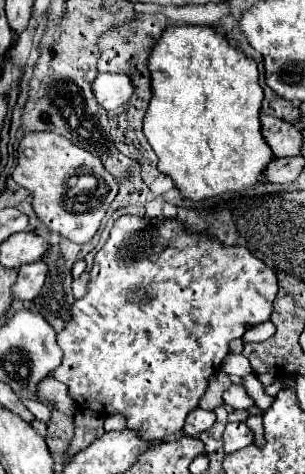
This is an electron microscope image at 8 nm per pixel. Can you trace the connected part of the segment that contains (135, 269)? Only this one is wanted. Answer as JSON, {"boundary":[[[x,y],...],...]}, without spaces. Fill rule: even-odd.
{"boundary":[[[120,216],[114,226],[110,228],[110,236],[106,244],[98,250],[94,256],[94,266],[90,270],[90,282],[88,292],[80,300],[74,302],[72,308],[72,322],[66,324],[66,328],[58,334],[58,346],[62,348],[64,356],[60,366],[50,374],[52,378],[64,382],[70,390],[70,396],[78,402],[78,406],[96,410],[100,408],[104,414],[118,412],[126,418],[126,426],[138,430],[148,440],[164,440],[166,436],[172,436],[182,430],[186,416],[198,408],[200,398],[204,396],[208,388],[208,380],[212,374],[220,370],[222,358],[228,354],[228,344],[234,338],[240,338],[250,326],[258,326],[266,320],[270,320],[272,314],[272,302],[278,292],[278,276],[272,268],[268,268],[262,260],[258,260],[254,254],[250,254],[244,246],[222,246],[218,240],[206,238],[206,236],[192,236],[182,230],[178,220],[146,220],[138,216]]]}

